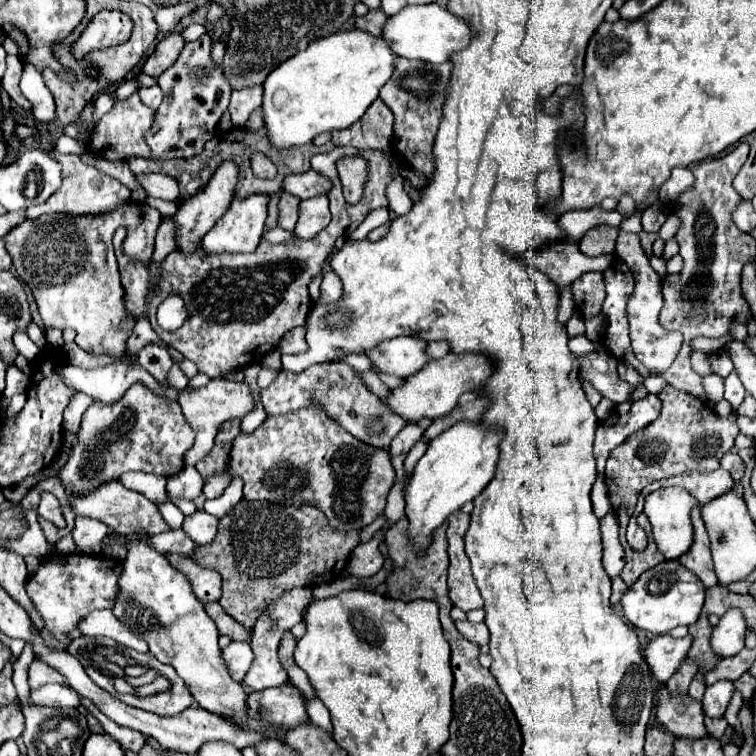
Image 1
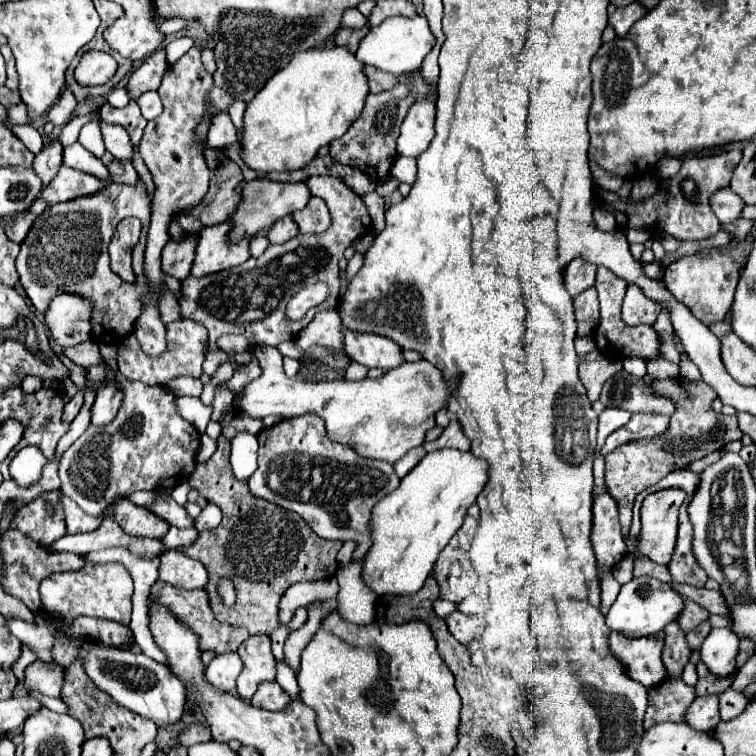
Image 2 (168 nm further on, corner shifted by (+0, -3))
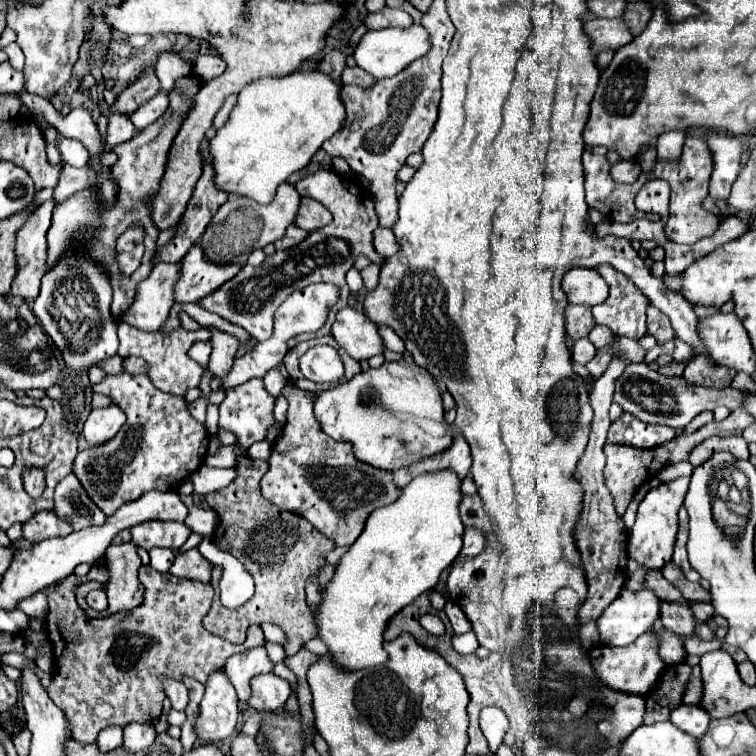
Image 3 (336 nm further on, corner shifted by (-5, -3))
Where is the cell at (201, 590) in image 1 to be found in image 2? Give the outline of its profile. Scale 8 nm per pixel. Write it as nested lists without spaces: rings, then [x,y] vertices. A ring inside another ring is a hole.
[[[166,550],[160,556],[160,580],[182,590],[196,590],[208,584],[208,572],[202,562],[186,558],[176,550]]]

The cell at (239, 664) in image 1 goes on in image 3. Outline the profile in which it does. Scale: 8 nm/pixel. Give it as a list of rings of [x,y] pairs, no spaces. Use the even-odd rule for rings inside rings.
[[[217,670],[205,684],[205,694],[199,704],[199,716],[195,722],[195,734],[203,742],[219,742],[233,734],[239,714],[239,698],[227,682],[227,674]]]

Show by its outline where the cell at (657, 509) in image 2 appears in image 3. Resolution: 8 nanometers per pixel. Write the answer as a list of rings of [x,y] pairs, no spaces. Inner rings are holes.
[[[675,478],[667,484],[651,488],[641,500],[637,520],[627,534],[627,554],[635,558],[639,564],[647,568],[663,568],[667,562],[671,562],[671,550],[675,546],[675,534],[677,534],[677,512],[683,504],[687,486],[689,478]]]

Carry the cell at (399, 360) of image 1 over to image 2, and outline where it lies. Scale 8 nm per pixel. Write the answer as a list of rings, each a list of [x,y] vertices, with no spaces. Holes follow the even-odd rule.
[[[344,328],[344,350],[346,354],[368,368],[380,368],[384,372],[400,366],[404,354],[396,342],[376,334],[354,334]]]

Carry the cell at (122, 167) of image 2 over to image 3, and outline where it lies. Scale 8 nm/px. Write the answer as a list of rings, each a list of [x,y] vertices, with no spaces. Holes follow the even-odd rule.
[[[63,166],[61,176],[57,180],[57,186],[53,190],[53,202],[61,204],[65,202],[71,194],[87,188],[87,184],[91,182],[91,170],[87,168],[73,168],[73,166]]]

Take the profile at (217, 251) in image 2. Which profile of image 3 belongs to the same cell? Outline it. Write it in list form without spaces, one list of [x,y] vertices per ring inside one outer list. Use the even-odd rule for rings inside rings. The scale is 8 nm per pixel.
[[[195,244],[185,258],[179,262],[179,278],[173,286],[173,296],[177,304],[199,302],[205,296],[219,290],[227,280],[231,280],[241,266],[217,266],[203,262],[203,252]]]

